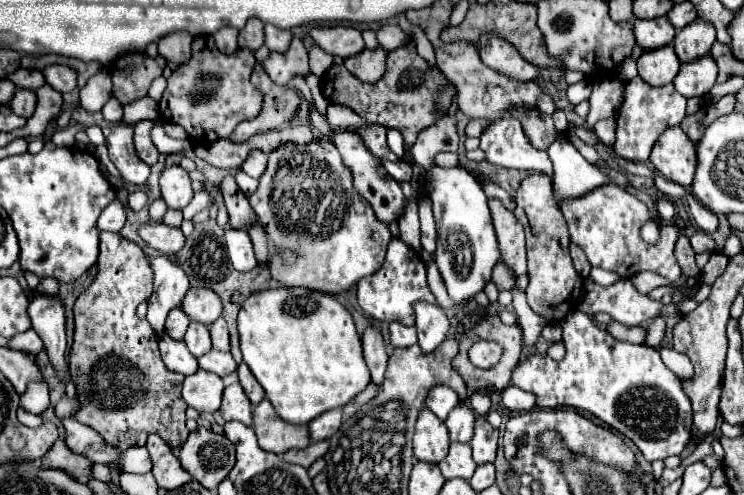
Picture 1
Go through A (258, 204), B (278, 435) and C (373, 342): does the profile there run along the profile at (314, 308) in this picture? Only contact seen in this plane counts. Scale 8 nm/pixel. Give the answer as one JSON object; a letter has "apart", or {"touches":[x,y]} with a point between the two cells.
{"A":{"touches":[312,289]},"B":{"touches":[281,417]},"C":{"touches":[364,360]}}

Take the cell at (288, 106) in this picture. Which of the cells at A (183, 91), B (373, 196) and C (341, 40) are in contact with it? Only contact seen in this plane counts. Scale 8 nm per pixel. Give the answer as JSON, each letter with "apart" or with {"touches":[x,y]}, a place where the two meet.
{"A":{"touches":[261,100]},"B":"apart","C":"apart"}

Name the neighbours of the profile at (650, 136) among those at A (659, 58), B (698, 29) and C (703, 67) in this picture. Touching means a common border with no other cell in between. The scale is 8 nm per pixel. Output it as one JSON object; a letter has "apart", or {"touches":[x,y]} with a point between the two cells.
{"A":{"touches":[650,84]},"B":"apart","C":{"touches":[678,91]}}

